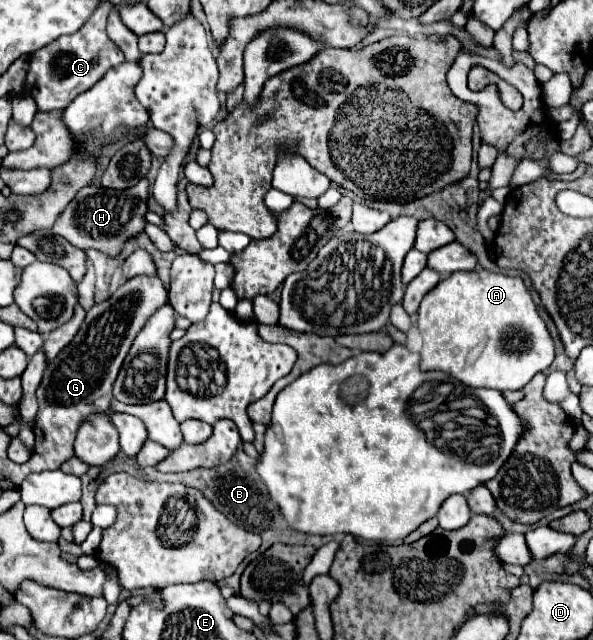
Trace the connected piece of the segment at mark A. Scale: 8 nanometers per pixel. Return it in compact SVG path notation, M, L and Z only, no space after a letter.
M469 271L453 273L433 287L421 301L419 307L419 333L423 337L421 349L421 369L423 371L443 371L467 387L487 387L497 391L523 389L531 377L545 371L553 357L553 339L537 313L537 307L521 277L509 277L491 271Z

